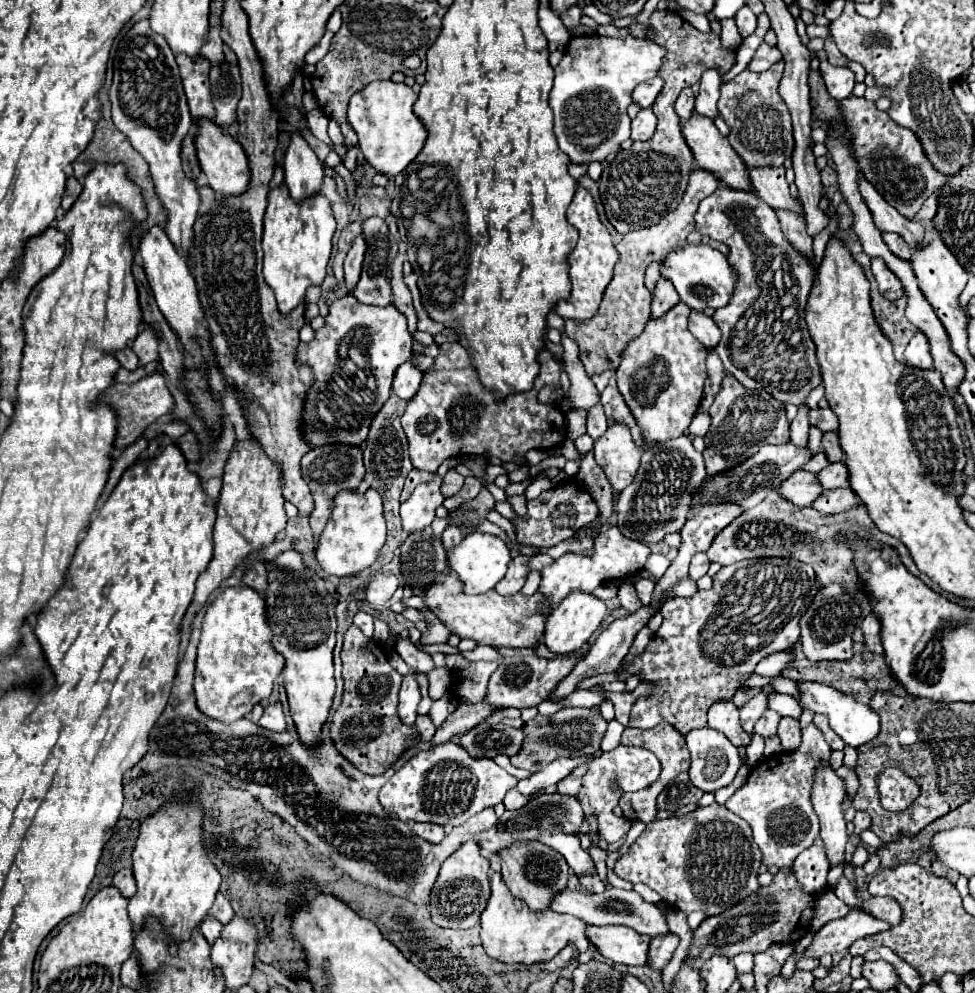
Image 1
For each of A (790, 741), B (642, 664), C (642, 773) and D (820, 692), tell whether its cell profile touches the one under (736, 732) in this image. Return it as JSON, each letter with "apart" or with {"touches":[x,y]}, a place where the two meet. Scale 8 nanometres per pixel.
{"A":"apart","B":{"touches":[710,705]},"C":"apart","D":"apart"}

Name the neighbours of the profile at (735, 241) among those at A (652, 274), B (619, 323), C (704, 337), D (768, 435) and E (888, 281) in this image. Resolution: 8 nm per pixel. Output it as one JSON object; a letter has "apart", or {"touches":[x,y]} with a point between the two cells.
{"A":"apart","B":{"touches":[698,205]},"C":{"touches":[719,329]},"D":{"touches":[755,389]},"E":"apart"}

